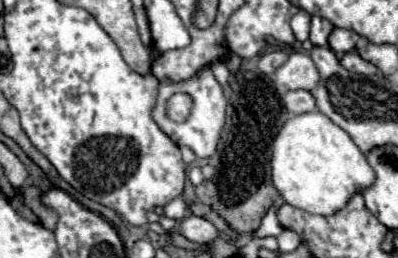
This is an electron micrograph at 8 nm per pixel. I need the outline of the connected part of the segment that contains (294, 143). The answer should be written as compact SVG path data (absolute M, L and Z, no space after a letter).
M314 110L306 114L292 116L284 122L284 126L278 130L274 142L272 142L272 182L278 190L278 194L296 208L302 208L310 214L334 214L346 206L352 194L362 192L362 188L368 188L374 182L374 170L366 162L366 156L360 152L360 148L350 140L350 136L338 128L326 114Z

